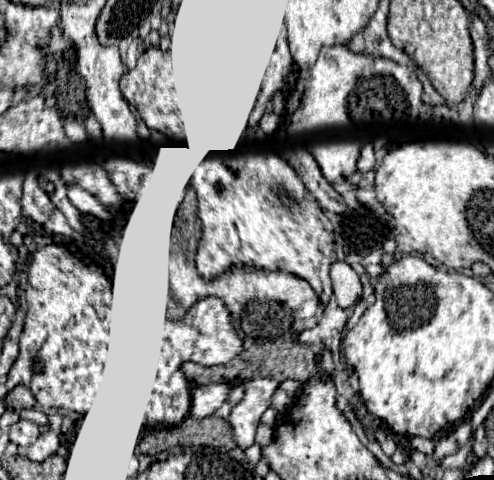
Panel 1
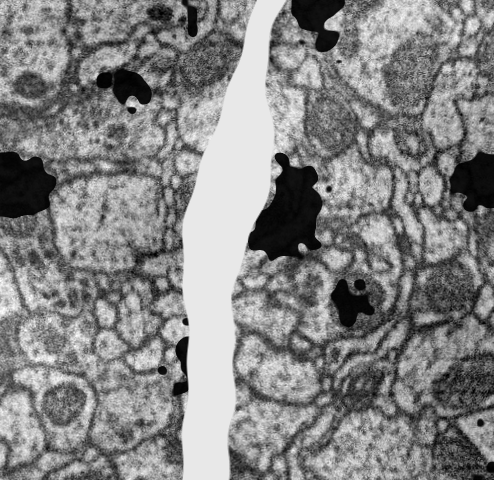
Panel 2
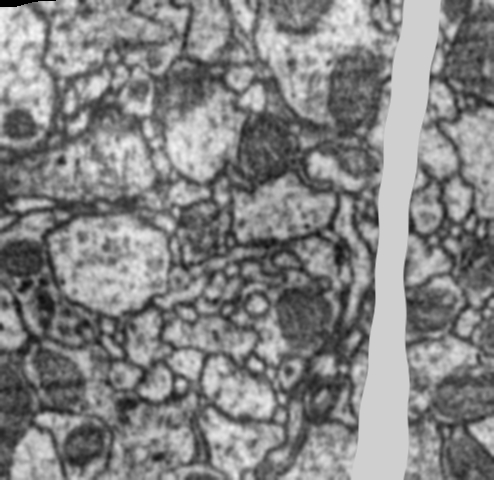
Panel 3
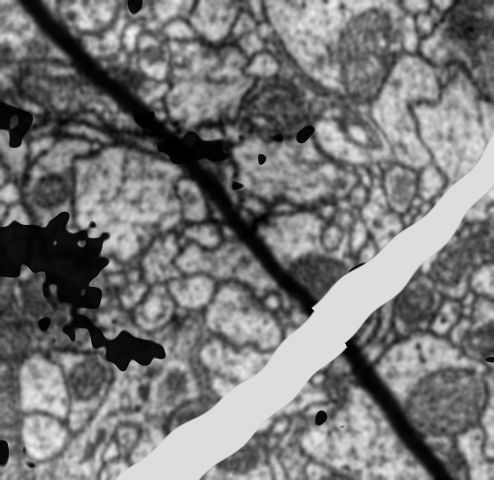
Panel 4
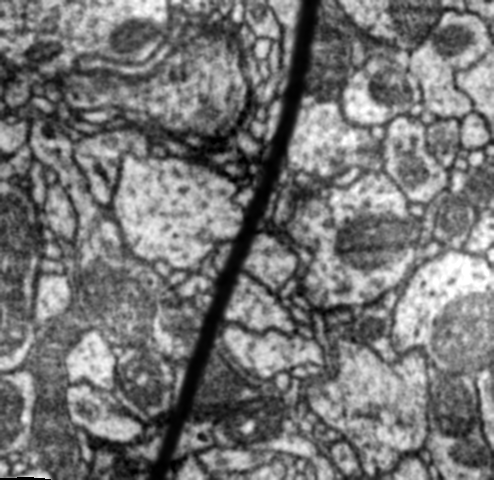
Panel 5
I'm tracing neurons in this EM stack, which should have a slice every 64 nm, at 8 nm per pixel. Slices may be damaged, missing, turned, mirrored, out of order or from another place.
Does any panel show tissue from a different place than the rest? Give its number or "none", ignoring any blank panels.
1

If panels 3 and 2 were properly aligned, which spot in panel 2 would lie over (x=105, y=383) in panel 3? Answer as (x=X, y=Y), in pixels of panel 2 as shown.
(x=93, y=345)

